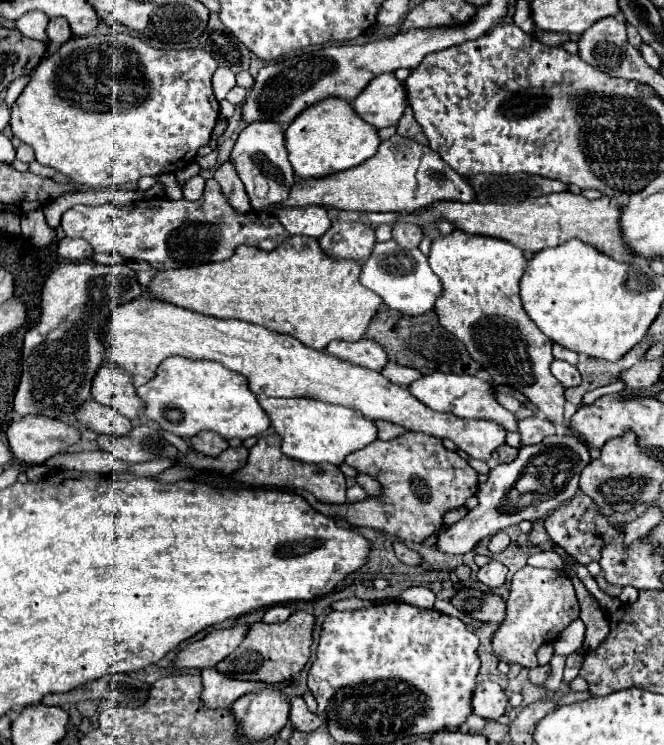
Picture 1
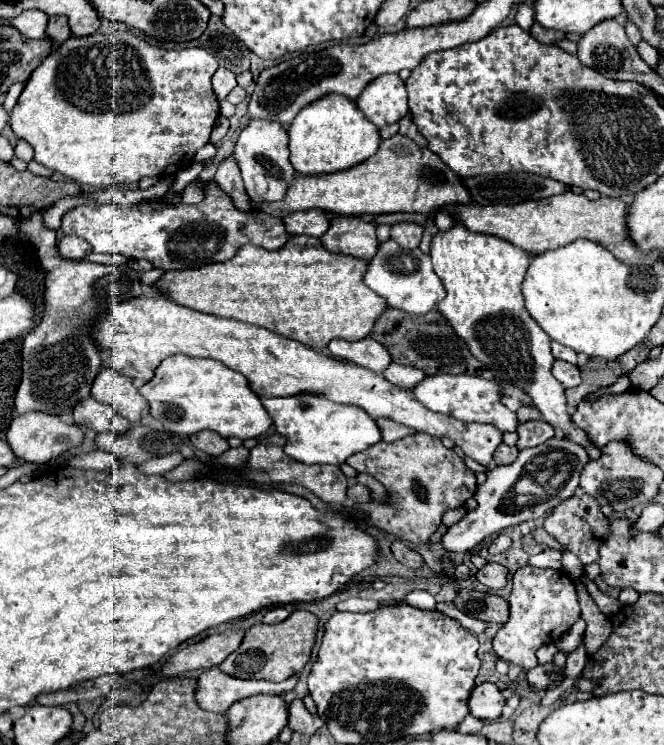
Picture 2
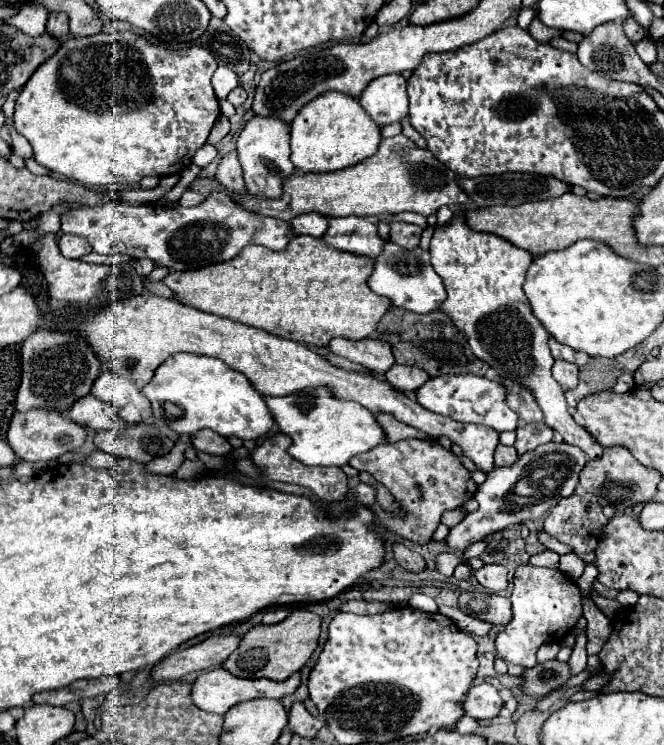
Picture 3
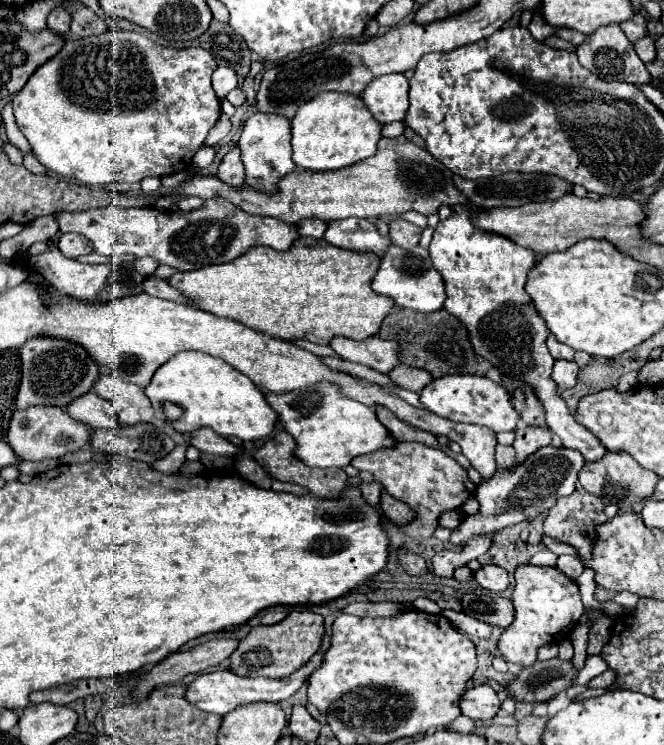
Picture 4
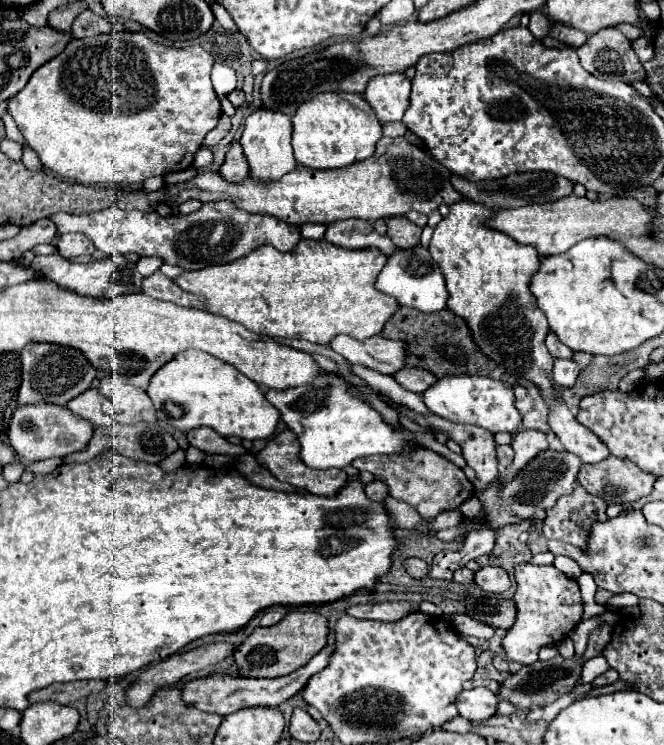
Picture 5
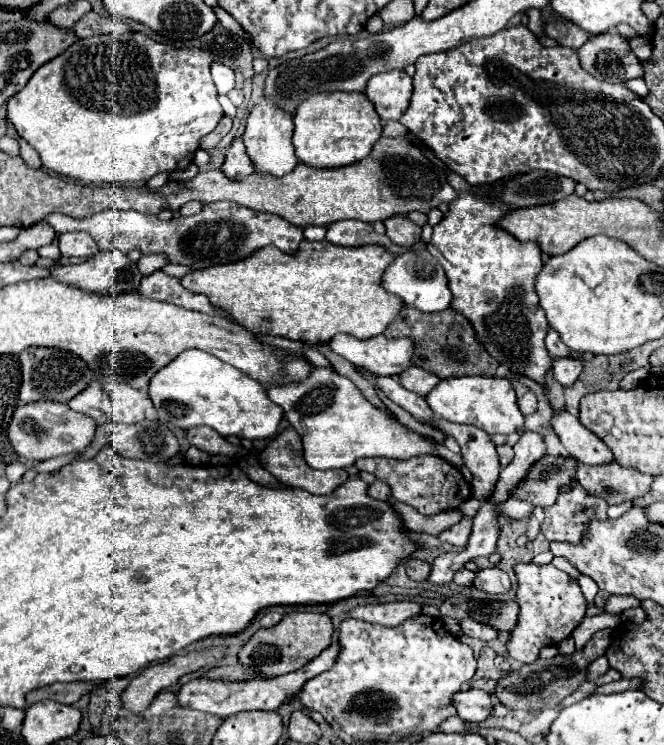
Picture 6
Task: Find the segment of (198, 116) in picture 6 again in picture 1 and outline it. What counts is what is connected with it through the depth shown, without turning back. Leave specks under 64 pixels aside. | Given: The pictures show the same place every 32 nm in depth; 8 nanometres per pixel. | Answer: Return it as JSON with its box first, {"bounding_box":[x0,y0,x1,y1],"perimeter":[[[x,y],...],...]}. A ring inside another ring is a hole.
{"bounding_box":[12,34,220,190],"perimeter":[[[110,34],[110,36],[84,36],[84,38],[72,38],[66,44],[60,46],[58,52],[54,52],[52,56],[48,56],[34,72],[32,80],[28,82],[28,86],[22,90],[22,94],[18,96],[18,100],[14,102],[12,110],[12,132],[14,136],[18,136],[24,144],[34,148],[36,154],[36,162],[50,166],[62,174],[66,174],[72,182],[82,184],[86,188],[92,190],[102,190],[102,188],[112,188],[118,184],[126,184],[126,182],[138,182],[142,176],[158,176],[158,174],[166,174],[166,172],[176,172],[184,166],[188,166],[190,162],[194,162],[194,156],[198,152],[200,146],[206,146],[210,142],[212,130],[216,126],[218,114],[220,114],[220,104],[212,92],[212,74],[216,72],[218,64],[216,60],[206,54],[200,48],[185,48],[182,50],[162,50],[152,48],[146,42],[130,36],[130,34]]]}

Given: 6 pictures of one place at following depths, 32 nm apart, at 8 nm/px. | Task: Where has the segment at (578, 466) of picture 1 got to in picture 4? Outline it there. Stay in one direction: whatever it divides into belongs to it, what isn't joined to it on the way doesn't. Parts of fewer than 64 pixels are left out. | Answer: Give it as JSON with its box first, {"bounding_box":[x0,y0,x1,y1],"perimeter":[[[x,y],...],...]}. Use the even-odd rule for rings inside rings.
{"bounding_box":[450,446,586,546],"perimeter":[[[542,446],[534,454],[530,454],[522,464],[516,468],[496,470],[484,484],[476,490],[476,500],[480,502],[480,510],[472,516],[466,516],[458,528],[452,530],[450,542],[454,546],[464,546],[466,540],[480,534],[494,534],[502,528],[530,522],[550,510],[558,498],[570,496],[578,482],[578,472],[586,464],[584,456],[572,448],[556,448],[556,446]]]}

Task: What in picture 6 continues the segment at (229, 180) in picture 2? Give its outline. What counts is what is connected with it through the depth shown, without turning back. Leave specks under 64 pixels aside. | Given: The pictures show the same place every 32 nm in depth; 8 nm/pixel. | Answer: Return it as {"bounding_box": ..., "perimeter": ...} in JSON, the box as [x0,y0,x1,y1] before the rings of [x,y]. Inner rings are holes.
{"bounding_box":[222,136,252,180],"perimeter":[[[242,136],[234,138],[232,146],[226,152],[226,160],[222,164],[222,172],[230,180],[242,180],[252,174],[252,164],[248,164],[248,154],[244,152],[244,142]]]}

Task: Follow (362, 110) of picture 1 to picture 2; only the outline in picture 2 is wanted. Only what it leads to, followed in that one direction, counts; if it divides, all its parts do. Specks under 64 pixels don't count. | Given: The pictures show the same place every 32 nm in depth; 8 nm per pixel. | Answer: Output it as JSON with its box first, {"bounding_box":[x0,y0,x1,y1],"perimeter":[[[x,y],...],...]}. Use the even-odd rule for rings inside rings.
{"bounding_box":[356,74,408,128],"perimeter":[[[398,74],[378,76],[356,98],[356,106],[378,128],[396,124],[408,112],[406,86]]]}

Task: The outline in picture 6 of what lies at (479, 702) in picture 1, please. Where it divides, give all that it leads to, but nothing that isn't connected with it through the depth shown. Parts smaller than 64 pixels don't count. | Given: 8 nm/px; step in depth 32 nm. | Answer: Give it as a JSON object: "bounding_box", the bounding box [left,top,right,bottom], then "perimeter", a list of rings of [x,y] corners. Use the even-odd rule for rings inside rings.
{"bounding_box":[454,688,494,722],"perimeter":[[[480,688],[458,692],[454,696],[454,704],[456,704],[458,716],[464,722],[484,722],[494,710],[492,694]]]}

